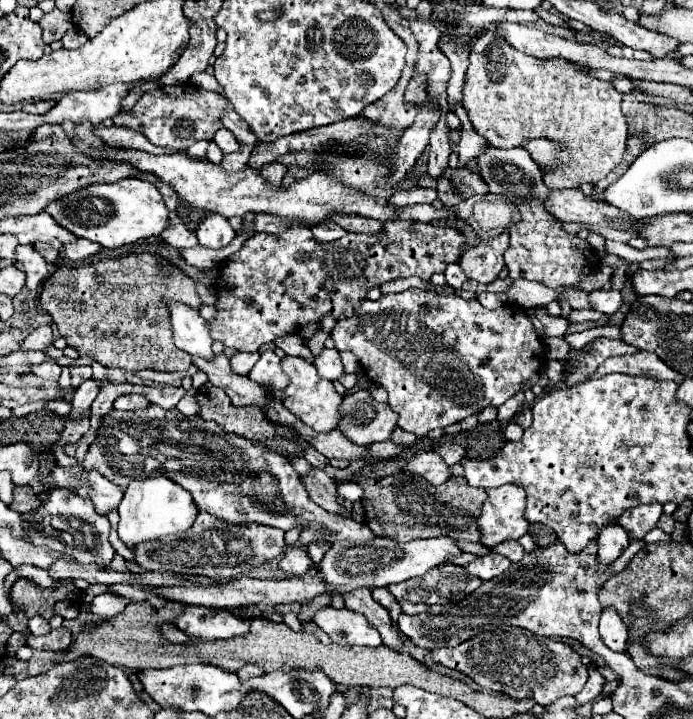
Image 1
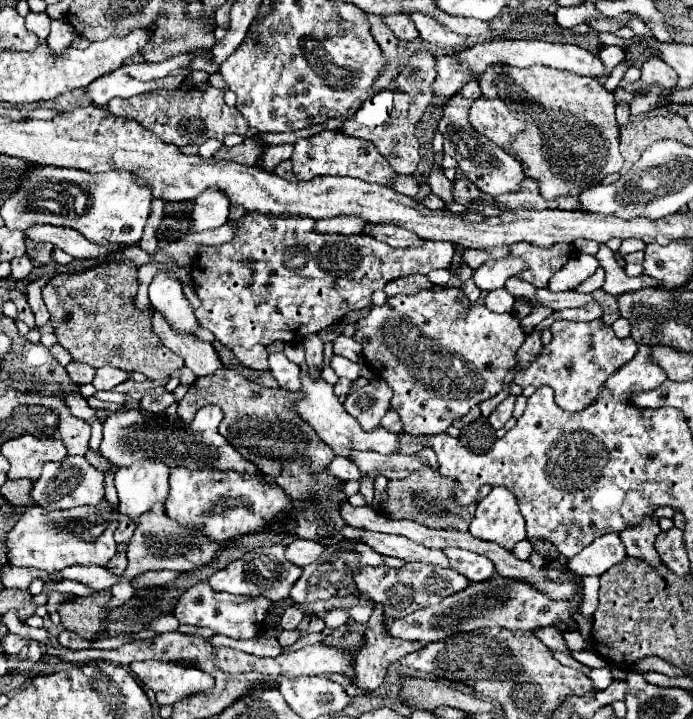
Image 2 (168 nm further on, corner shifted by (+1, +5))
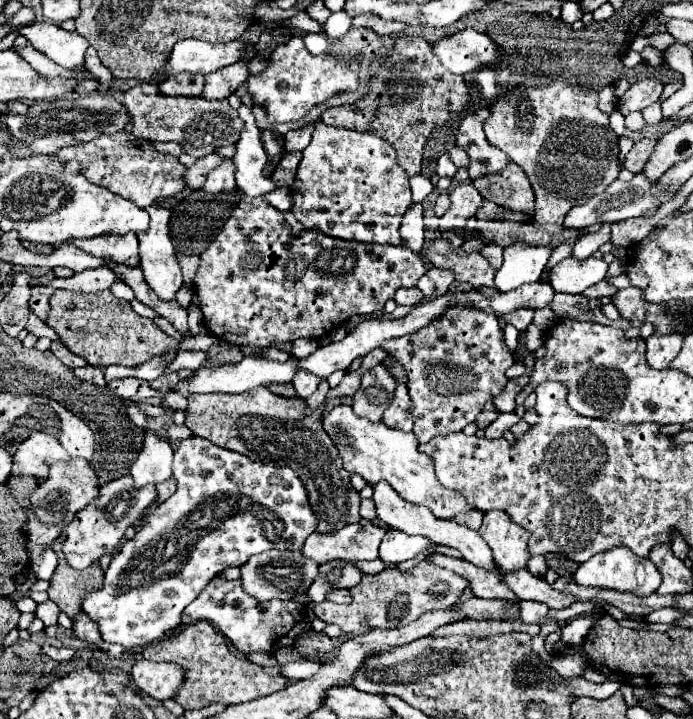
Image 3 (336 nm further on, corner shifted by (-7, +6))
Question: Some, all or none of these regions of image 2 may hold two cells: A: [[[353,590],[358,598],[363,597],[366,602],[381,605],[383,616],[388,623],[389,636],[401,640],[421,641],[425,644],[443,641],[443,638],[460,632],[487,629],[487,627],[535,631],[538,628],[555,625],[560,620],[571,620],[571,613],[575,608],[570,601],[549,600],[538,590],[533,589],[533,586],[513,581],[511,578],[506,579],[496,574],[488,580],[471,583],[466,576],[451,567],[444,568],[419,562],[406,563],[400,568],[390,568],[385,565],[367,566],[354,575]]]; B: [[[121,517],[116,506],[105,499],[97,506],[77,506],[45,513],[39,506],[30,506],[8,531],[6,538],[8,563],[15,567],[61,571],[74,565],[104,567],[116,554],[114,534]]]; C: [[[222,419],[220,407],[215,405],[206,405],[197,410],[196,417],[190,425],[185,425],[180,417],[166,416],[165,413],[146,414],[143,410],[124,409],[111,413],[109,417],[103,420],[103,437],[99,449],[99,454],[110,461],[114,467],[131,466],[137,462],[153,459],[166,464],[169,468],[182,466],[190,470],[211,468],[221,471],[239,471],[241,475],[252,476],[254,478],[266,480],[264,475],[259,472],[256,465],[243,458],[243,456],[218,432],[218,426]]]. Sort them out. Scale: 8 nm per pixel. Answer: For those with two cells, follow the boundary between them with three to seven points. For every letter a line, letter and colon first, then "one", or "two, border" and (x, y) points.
A: two, border (471, 583), (459, 591), (446, 595), (437, 603), (420, 607), (410, 614), (387, 622)
B: one
C: one

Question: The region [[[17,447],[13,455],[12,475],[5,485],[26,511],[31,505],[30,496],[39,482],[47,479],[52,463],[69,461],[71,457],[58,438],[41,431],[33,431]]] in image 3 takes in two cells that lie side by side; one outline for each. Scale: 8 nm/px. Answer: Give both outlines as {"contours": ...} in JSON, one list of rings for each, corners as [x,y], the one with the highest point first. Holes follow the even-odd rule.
{"contours":[[[[33,431],[17,447],[13,455],[11,476],[31,476],[44,482],[52,463],[71,459],[58,438],[41,431]]],[[[11,476],[8,478],[8,482],[5,485],[10,489],[12,496],[15,497],[18,504],[28,510],[30,503],[30,496],[36,491],[39,480],[31,476]]]]}

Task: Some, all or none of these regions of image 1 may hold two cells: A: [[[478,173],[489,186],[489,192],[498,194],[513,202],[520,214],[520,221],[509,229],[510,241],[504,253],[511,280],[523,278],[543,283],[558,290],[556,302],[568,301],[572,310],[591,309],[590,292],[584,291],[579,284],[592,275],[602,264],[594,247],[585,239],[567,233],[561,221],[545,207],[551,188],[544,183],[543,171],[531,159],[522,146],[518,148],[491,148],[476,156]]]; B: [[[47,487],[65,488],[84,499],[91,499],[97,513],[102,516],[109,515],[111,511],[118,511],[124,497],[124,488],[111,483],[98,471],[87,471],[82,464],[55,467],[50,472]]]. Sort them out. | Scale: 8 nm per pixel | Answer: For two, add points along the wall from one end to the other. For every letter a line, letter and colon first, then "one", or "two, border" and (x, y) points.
A: one
B: one

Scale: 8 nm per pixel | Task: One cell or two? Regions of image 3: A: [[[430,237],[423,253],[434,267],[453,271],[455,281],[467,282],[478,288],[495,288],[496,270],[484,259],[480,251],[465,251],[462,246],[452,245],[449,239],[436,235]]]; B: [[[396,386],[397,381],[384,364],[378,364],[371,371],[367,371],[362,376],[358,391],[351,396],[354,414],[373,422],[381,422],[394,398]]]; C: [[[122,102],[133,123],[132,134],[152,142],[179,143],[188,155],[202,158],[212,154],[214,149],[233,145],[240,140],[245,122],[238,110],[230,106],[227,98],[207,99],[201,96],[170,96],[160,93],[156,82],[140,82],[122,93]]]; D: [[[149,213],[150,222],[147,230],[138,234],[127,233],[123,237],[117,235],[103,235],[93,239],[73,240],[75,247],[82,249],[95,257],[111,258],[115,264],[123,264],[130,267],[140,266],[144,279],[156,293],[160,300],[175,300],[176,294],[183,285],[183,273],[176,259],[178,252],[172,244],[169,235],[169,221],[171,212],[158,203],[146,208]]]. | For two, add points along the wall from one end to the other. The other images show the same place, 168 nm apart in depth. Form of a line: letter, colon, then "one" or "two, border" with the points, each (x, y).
A: one
B: one
C: one
D: two, border (137, 234), (138, 250), (139, 265)

